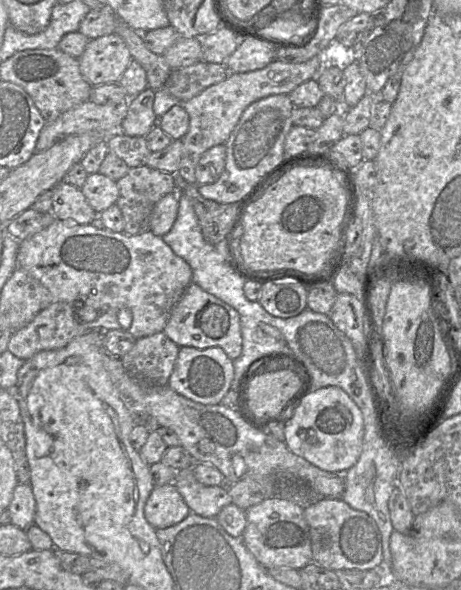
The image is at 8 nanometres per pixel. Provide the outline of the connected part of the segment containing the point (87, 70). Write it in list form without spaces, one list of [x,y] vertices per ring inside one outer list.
[[[115,33],[90,39],[78,57],[80,72],[91,86],[118,83],[131,61],[125,41]]]

